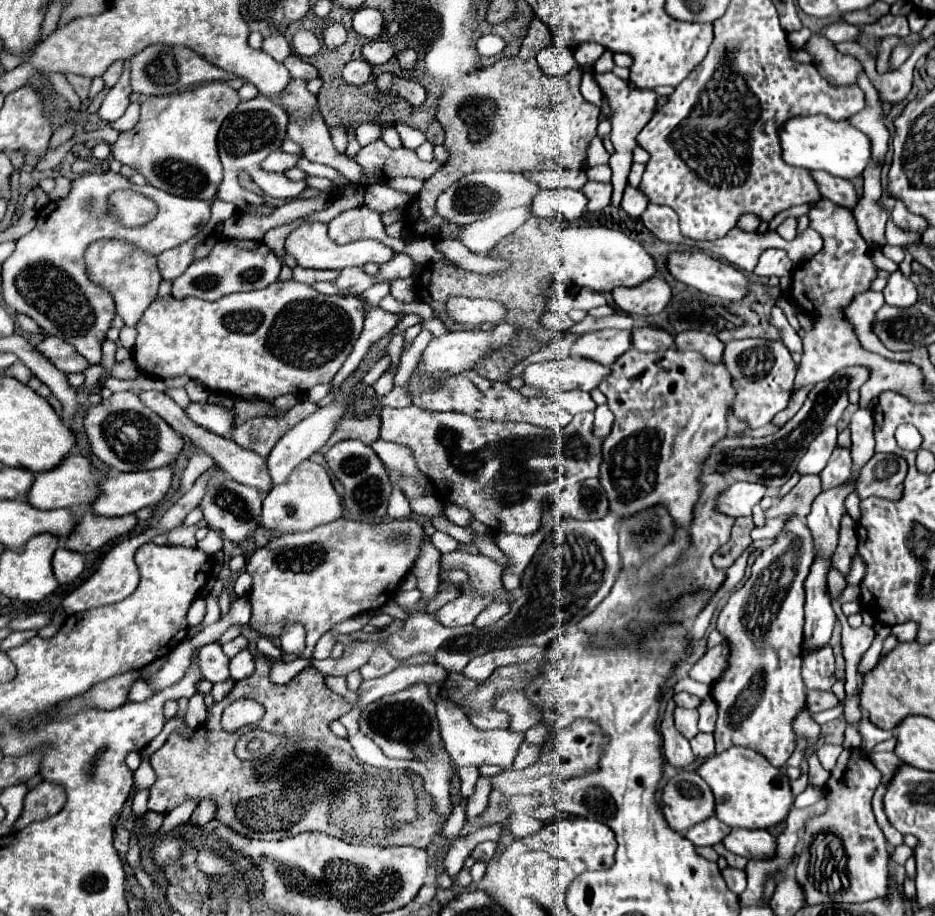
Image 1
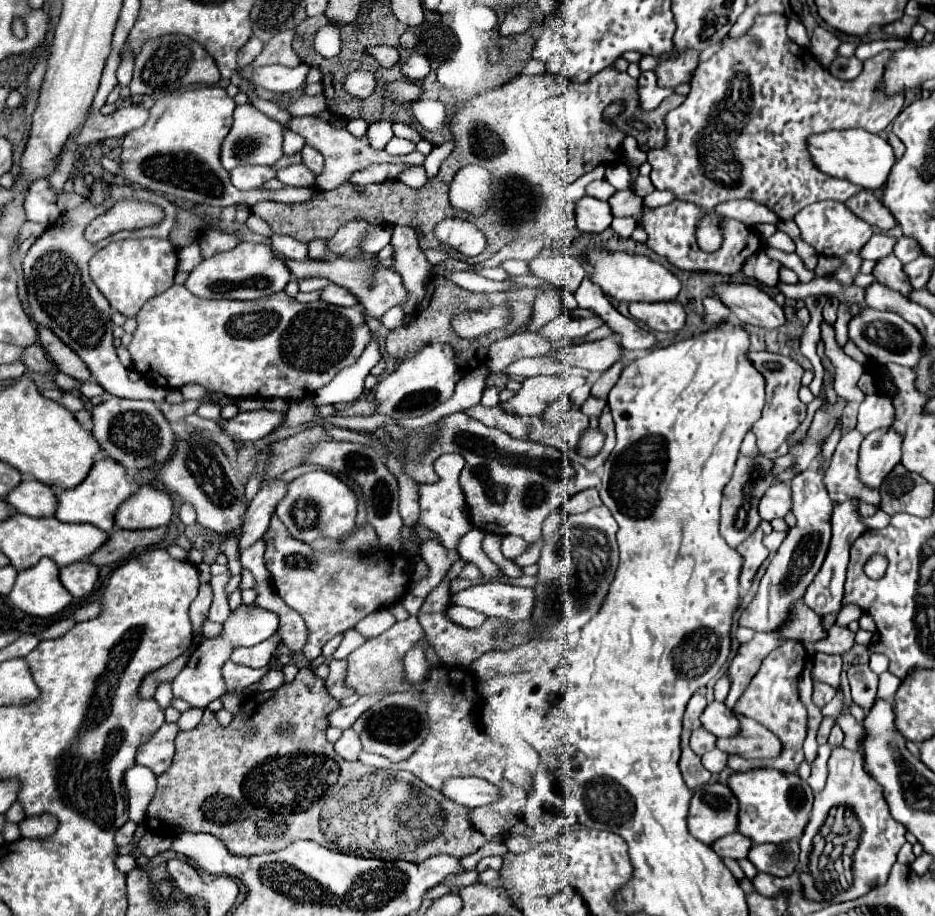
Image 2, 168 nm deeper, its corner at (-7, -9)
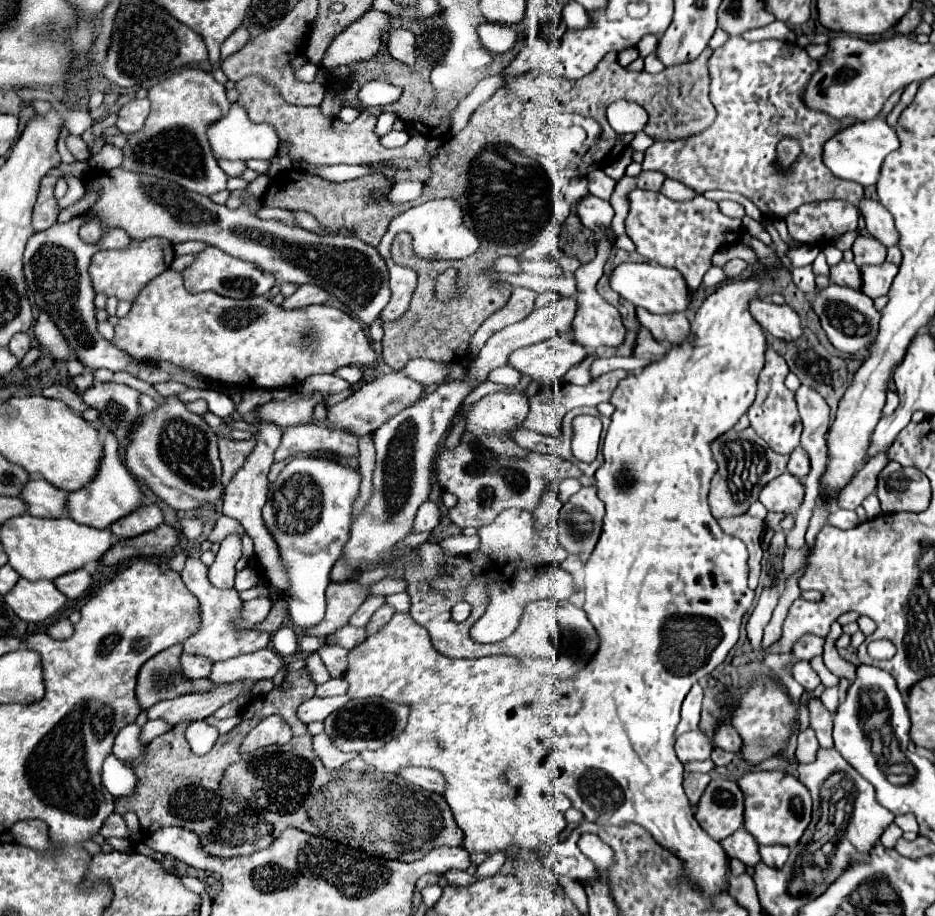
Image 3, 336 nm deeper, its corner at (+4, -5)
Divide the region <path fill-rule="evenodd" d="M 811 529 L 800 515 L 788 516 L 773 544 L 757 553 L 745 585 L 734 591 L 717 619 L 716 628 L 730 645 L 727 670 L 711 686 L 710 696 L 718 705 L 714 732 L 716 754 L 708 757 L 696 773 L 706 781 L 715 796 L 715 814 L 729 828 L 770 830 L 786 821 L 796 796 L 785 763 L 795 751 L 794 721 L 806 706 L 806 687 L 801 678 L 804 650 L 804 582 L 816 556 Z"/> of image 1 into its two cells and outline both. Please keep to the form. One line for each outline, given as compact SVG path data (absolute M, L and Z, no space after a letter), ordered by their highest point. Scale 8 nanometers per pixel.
M800 515L788 516L783 529L775 536L773 544L757 553L751 566L751 575L745 585L734 591L717 619L716 628L730 645L731 656L727 670L711 686L710 696L718 705L718 718L714 732L716 754L731 746L754 749L768 758L773 767L784 768L795 751L794 721L806 706L806 687L801 678L804 650L804 582L816 556L811 529Z
M731 746L721 754L714 754L698 767L696 773L706 781L715 796L715 814L717 820L723 821L729 828L753 830L770 830L786 821L796 796L792 792L792 785L787 776L786 768L773 767L764 755L747 747Z

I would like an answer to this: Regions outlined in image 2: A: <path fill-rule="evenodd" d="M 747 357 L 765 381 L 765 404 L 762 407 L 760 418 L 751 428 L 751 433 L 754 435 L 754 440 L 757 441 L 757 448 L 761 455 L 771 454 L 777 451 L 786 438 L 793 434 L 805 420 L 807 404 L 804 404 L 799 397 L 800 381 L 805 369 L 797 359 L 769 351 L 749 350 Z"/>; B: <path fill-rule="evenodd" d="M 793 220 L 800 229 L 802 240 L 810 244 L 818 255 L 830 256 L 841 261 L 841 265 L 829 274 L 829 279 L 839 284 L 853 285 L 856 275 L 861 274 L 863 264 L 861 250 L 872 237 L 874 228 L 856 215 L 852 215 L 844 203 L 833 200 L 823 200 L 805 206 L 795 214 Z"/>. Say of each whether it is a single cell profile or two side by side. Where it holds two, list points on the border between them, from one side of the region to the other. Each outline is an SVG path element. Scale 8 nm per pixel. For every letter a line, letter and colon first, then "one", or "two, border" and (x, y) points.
A: one
B: one

